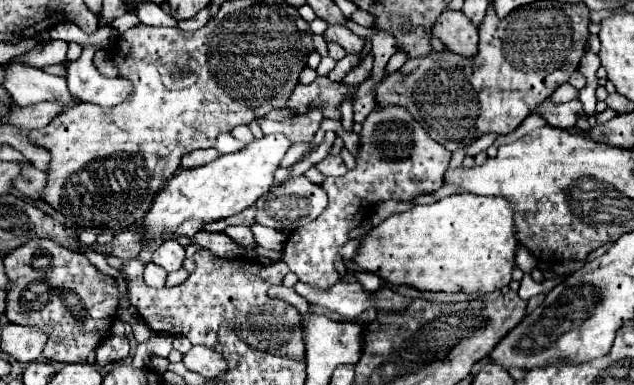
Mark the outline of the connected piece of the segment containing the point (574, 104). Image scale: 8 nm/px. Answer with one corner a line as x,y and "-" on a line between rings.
545,99
537,107
533,107
531,113
541,115
553,127
563,127
565,129
565,127
573,127
575,125
579,115
583,113
583,107
581,107
581,103
577,99
569,101
569,103
561,103
561,105
553,103
551,99

